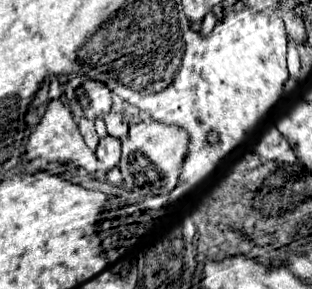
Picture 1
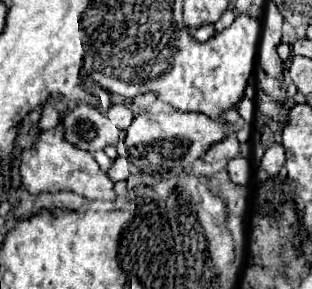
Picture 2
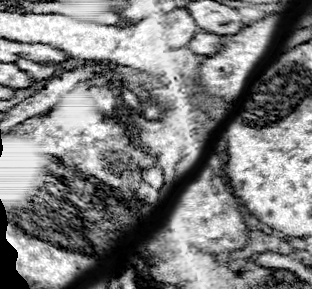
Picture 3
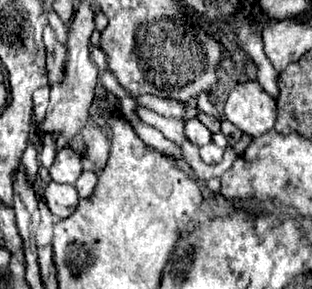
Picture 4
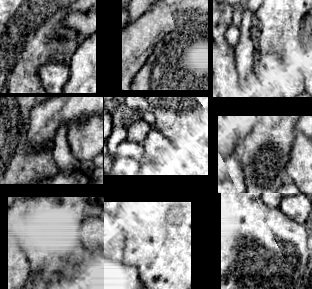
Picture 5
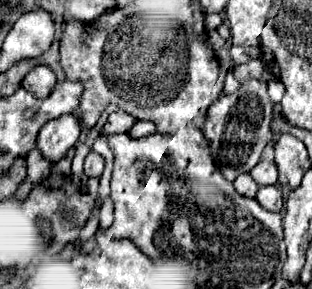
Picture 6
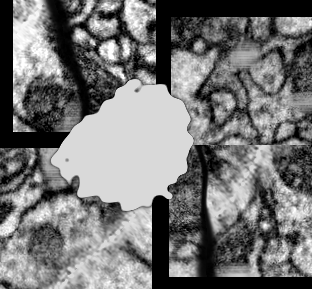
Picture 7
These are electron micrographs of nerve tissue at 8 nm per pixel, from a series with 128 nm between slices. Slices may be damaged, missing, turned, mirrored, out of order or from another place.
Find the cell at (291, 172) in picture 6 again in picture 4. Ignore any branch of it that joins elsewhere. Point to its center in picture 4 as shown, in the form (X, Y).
(68, 104)

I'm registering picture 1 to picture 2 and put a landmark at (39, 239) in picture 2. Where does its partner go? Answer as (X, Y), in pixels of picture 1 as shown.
(27, 211)

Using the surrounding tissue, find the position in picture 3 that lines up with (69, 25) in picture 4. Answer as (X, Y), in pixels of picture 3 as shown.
(58, 75)

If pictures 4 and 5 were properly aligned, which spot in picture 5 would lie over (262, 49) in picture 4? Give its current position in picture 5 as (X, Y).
(74, 71)

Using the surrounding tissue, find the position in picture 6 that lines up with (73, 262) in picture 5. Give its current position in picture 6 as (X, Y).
(42, 236)

